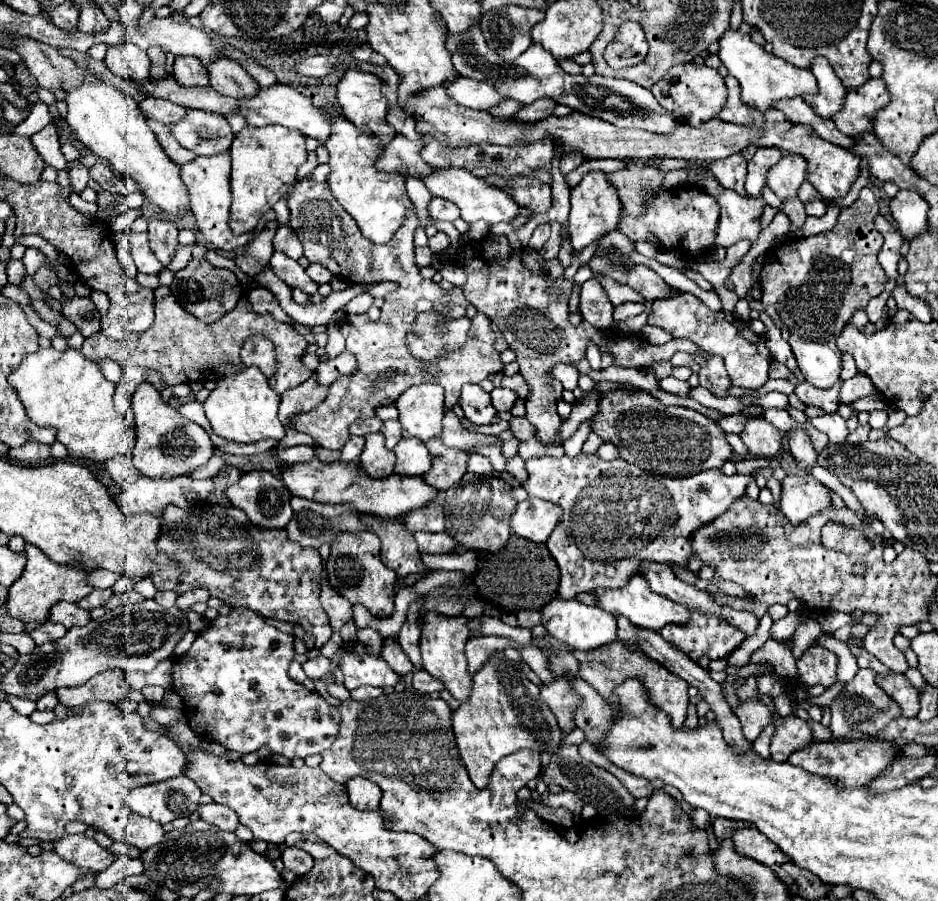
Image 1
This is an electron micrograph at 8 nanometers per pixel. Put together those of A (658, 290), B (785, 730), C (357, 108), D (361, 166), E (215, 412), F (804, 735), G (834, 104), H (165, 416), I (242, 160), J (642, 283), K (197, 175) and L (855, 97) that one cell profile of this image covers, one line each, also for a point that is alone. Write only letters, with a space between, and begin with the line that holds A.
A J
B F
C
D
E
G
H
I
K
L

